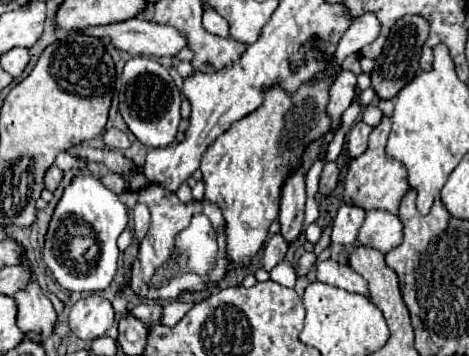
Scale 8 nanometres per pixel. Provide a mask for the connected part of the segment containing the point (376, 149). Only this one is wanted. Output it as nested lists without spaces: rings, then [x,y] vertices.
[[[383,117],[383,121],[369,135],[367,151],[363,155],[359,155],[359,157],[349,159],[347,173],[343,177],[343,187],[345,187],[343,201],[345,203],[357,205],[357,207],[361,207],[365,211],[369,211],[369,209],[383,209],[383,211],[389,211],[389,213],[399,211],[401,197],[407,193],[409,183],[405,179],[405,175],[407,175],[405,167],[401,163],[397,163],[395,159],[389,159],[385,155],[385,143],[387,143],[389,131],[391,131],[391,119]]]

